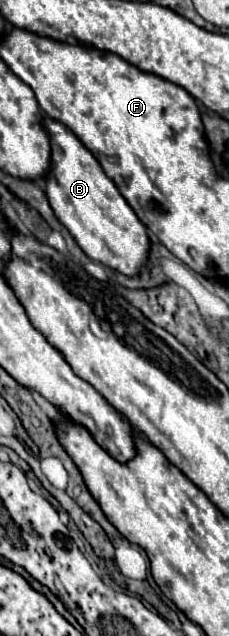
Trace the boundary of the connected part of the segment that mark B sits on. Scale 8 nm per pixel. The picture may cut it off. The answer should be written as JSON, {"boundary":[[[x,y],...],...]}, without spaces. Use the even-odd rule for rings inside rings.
{"boundary":[[[43,116],[41,126],[51,142],[51,170],[45,176],[45,194],[57,220],[71,232],[75,242],[91,260],[127,276],[137,274],[141,264],[147,262],[149,252],[145,226],[119,194],[113,180],[107,178],[95,156],[65,124]]]}

